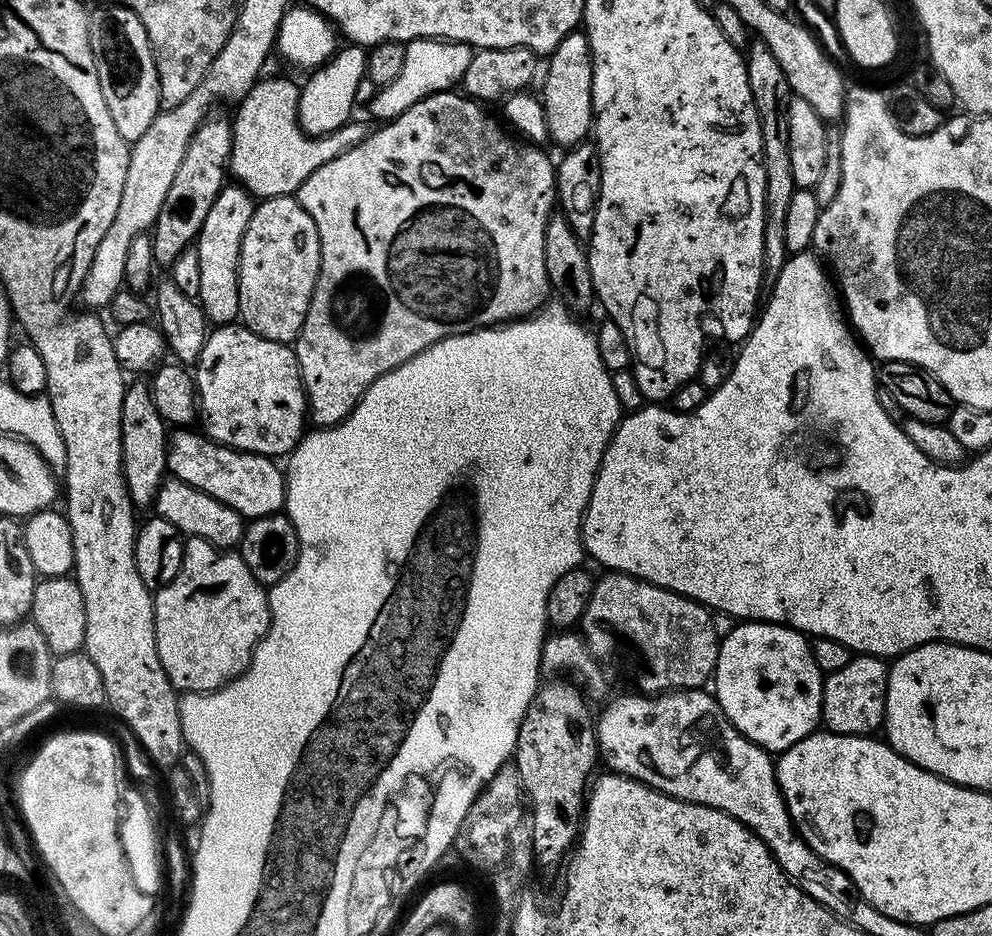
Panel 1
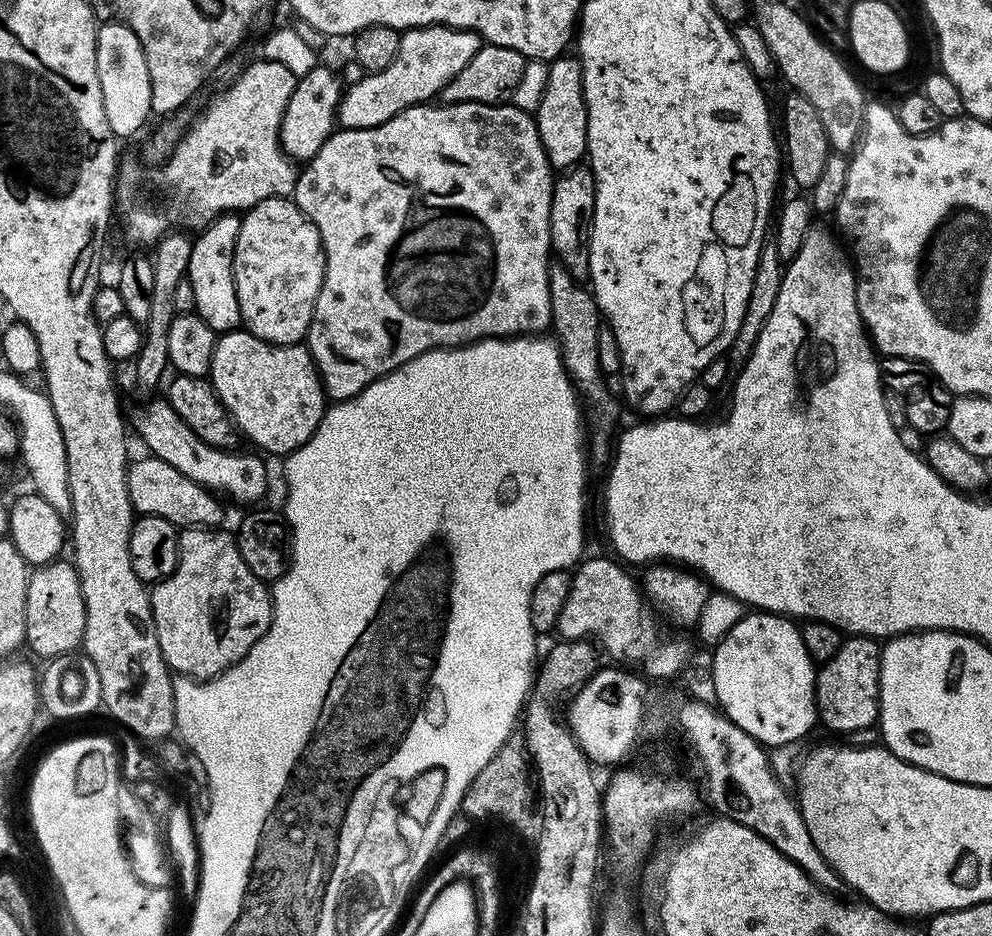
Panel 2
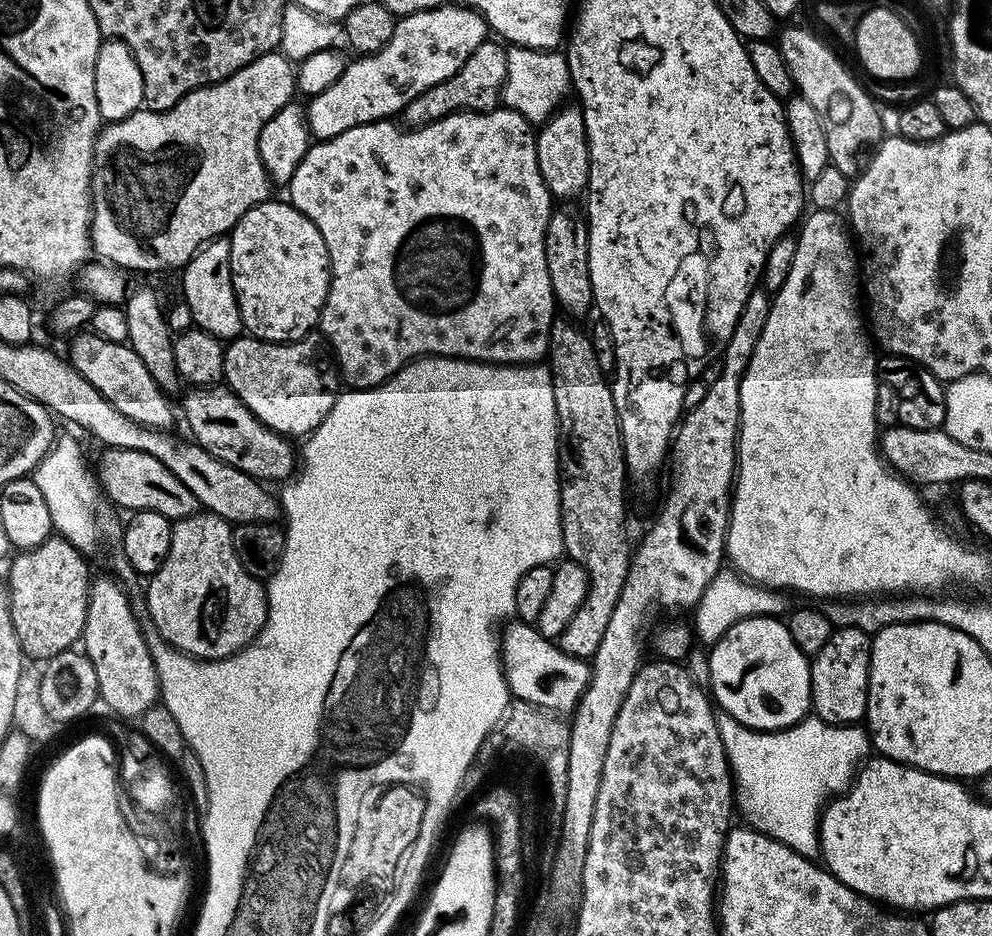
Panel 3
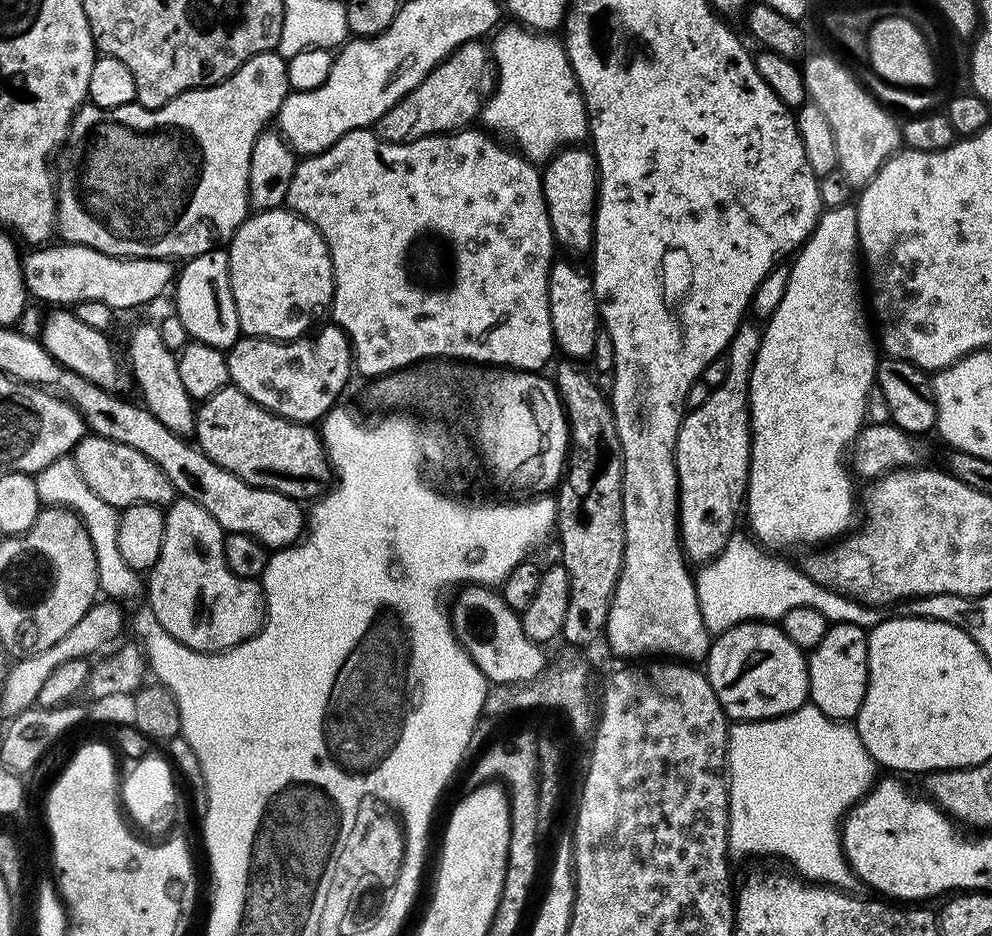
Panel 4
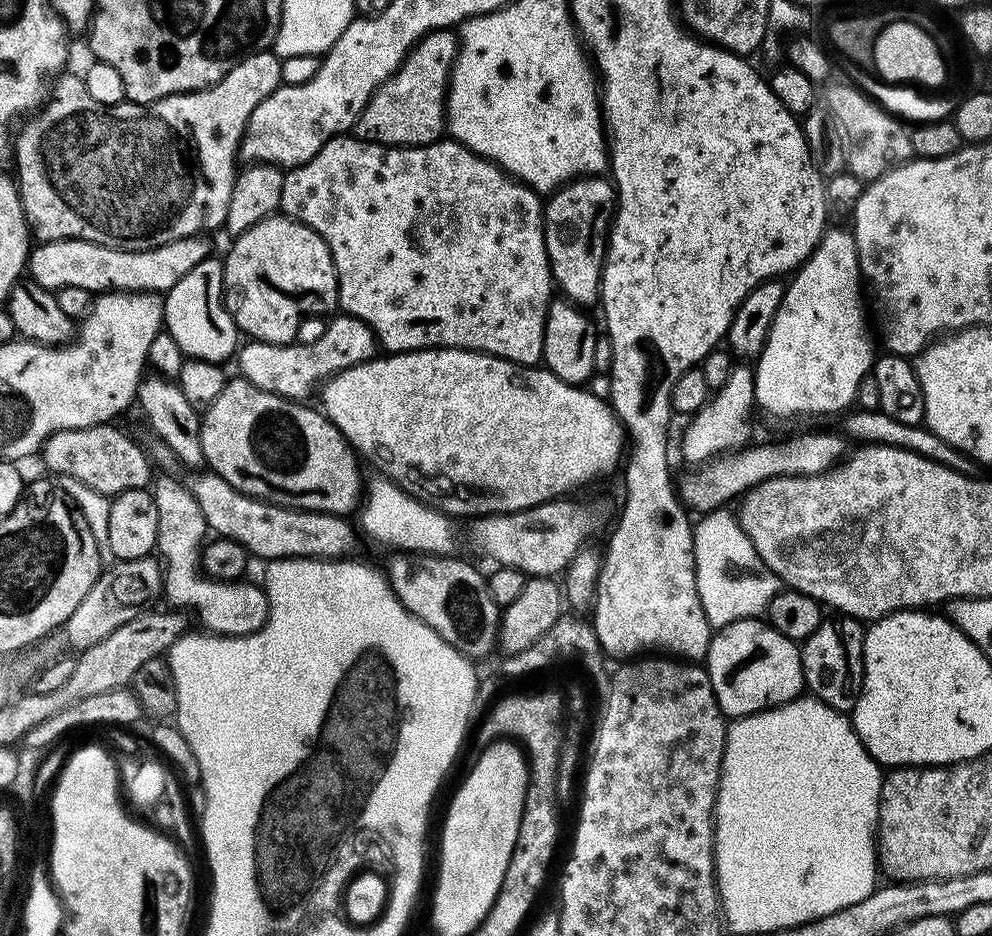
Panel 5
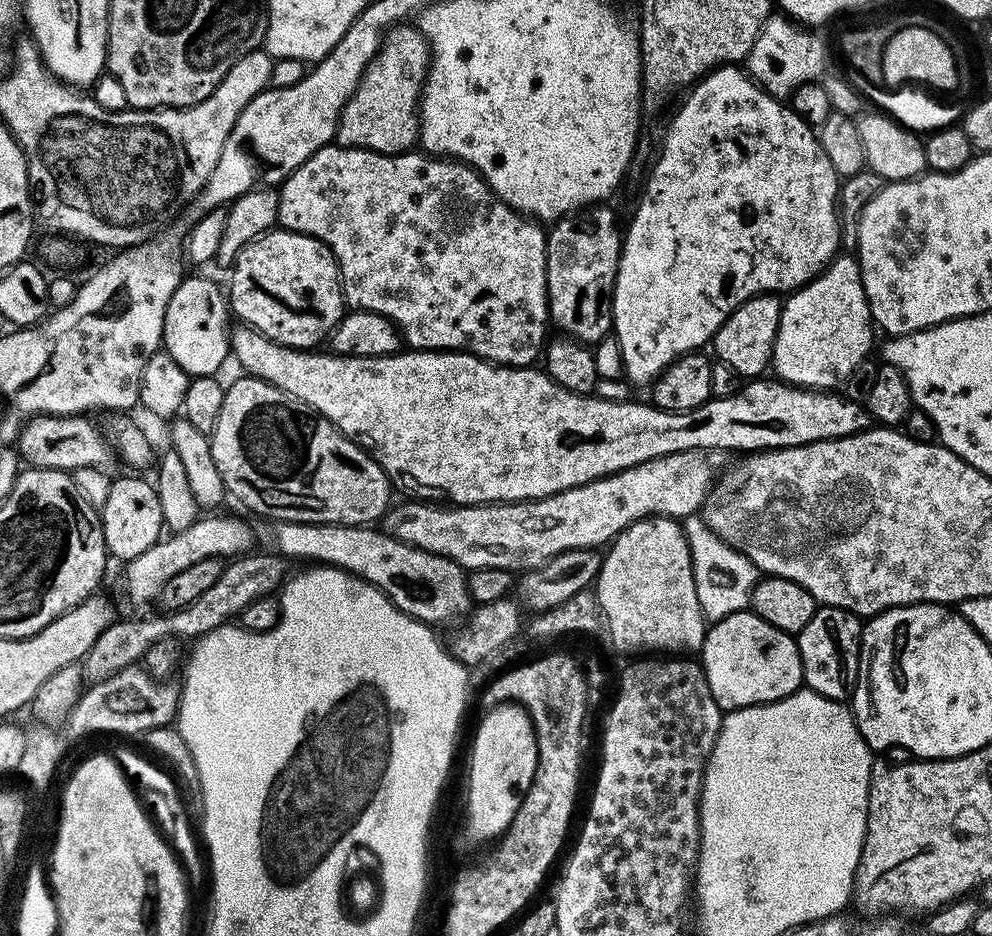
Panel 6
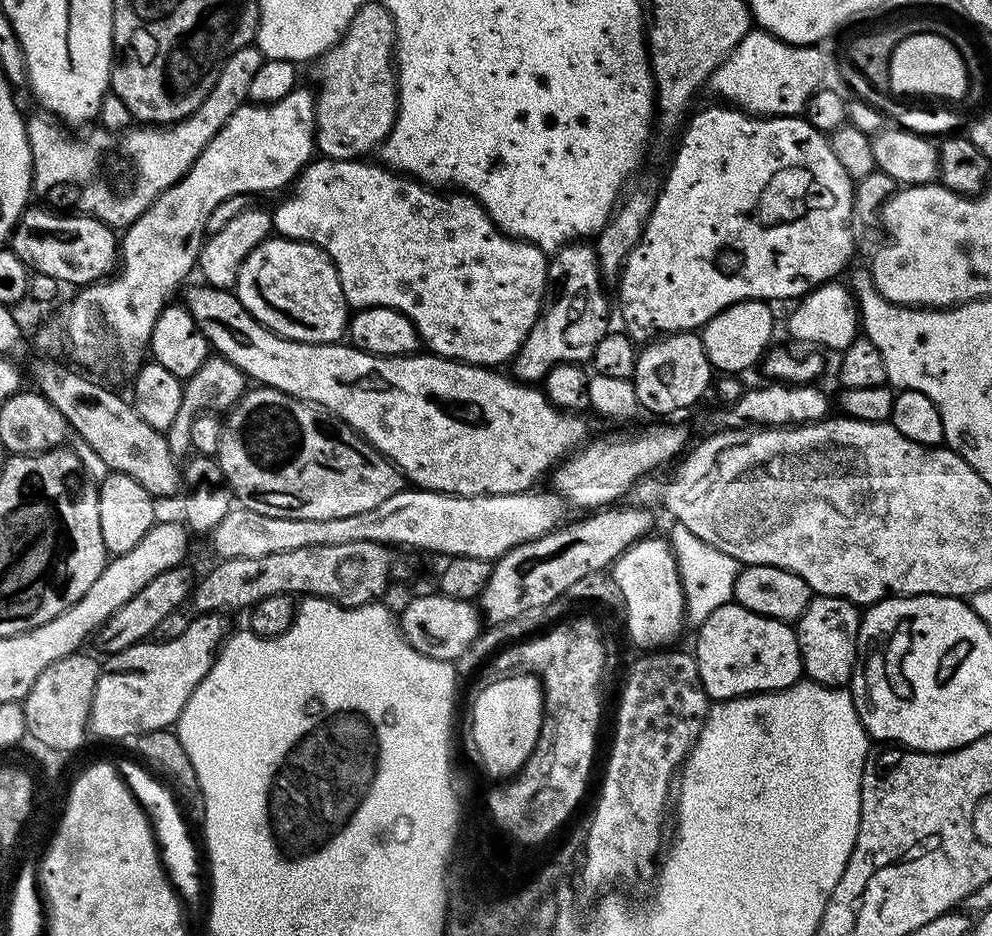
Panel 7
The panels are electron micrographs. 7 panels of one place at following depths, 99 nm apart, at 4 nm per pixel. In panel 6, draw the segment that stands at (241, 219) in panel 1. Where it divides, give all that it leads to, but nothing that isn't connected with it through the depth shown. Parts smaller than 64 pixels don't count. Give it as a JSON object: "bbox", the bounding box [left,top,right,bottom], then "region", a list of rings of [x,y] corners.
{"bbox":[162,276,230,377],"region":[[[190,276],[181,279],[178,290],[174,290],[166,306],[162,348],[170,354],[170,358],[174,358],[174,362],[178,362],[178,366],[182,366],[182,370],[188,372],[189,377],[216,376],[224,359],[229,359],[230,356],[230,304],[226,299],[225,289],[223,292],[214,281],[207,280],[204,276]]]}

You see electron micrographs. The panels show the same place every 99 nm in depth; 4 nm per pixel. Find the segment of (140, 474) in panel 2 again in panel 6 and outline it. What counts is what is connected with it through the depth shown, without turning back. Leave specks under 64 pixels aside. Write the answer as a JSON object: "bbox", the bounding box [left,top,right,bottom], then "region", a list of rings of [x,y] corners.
{"bbox":[18,415,114,473],"region":[[[87,415],[36,416],[29,420],[18,437],[18,455],[25,465],[33,468],[57,468],[73,473],[77,468],[111,469],[114,453],[105,433],[91,424]]]}

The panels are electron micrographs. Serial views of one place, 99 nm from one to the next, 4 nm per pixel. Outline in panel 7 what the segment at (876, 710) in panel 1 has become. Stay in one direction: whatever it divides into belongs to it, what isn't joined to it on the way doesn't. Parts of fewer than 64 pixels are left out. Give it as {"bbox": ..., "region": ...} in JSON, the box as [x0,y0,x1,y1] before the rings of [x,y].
{"bbox":[794,595,861,688],"region":[[[813,595],[812,601],[794,624],[802,672],[807,679],[815,684],[825,684],[827,688],[843,688],[851,681],[852,671],[856,669],[861,615],[861,609],[846,598]]]}

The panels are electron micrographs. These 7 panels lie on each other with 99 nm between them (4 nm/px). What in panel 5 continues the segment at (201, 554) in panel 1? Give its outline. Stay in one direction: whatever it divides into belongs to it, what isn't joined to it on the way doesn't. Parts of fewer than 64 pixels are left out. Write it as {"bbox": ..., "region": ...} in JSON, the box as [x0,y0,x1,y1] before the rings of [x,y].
{"bbox":[150,474,268,636],"region":[[[172,474],[160,475],[155,477],[150,491],[154,502],[158,502],[156,552],[162,561],[164,573],[163,599],[165,601],[168,599],[173,609],[196,612],[201,626],[204,627],[201,629],[209,633],[218,636],[254,634],[268,623],[267,591],[259,583],[256,583],[257,585],[248,584],[249,582],[224,584],[221,580],[210,580],[205,577],[200,553],[210,529],[202,514],[202,506],[198,506],[194,494],[183,479],[175,480]]]}

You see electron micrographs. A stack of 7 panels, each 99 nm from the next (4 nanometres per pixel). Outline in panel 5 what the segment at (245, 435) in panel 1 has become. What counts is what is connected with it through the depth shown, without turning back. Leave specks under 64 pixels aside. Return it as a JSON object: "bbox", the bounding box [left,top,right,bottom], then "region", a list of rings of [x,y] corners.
{"bbox":[238,314,377,402],"region":[[[347,314],[333,315],[328,322],[317,340],[308,340],[305,344],[265,344],[263,340],[248,342],[238,352],[239,375],[258,386],[258,390],[278,394],[287,400],[304,402],[312,391],[315,393],[331,376],[338,375],[342,370],[350,370],[350,366],[358,366],[377,355],[376,336],[366,322]]]}

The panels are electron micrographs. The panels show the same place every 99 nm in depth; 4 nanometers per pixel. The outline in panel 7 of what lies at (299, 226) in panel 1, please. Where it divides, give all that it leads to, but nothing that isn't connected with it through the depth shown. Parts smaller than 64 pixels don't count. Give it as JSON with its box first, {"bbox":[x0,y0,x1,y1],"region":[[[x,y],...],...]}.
{"bbox":[234,238,350,344],"region":[[[269,238],[262,241],[242,262],[240,273],[234,285],[234,291],[236,297],[242,302],[242,306],[246,306],[248,313],[258,323],[269,328],[274,334],[285,336],[287,340],[297,340],[298,342],[306,342],[307,344],[335,344],[348,331],[350,306],[342,294],[342,282],[338,282],[338,274],[336,273],[336,267],[332,265],[332,259],[314,244],[304,244],[301,240],[286,240],[283,238]]]}

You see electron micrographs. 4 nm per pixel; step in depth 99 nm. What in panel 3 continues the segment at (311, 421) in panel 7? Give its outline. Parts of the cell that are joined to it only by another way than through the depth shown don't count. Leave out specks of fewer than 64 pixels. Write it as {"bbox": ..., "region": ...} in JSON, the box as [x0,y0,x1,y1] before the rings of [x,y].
{"bbox":[182,386,298,482],"region":[[[195,386],[187,389],[188,393],[184,396],[184,412],[182,408],[182,420],[188,423],[188,428],[192,431],[191,439],[200,444],[209,452],[214,454],[222,462],[250,474],[256,480],[269,482],[268,480],[280,480],[284,482],[297,471],[298,452],[292,449],[293,441],[280,432],[270,430],[256,417],[251,410],[241,402],[231,388],[227,386],[209,386],[207,388],[198,388]]]}

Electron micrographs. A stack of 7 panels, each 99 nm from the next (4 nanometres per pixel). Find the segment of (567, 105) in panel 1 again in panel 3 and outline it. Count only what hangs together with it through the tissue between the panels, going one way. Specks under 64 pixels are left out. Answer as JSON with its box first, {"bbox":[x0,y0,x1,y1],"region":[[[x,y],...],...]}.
{"bbox":[536,106,592,202],"region":[[[561,106],[553,112],[549,120],[539,125],[536,132],[538,150],[538,170],[548,191],[560,202],[572,202],[576,195],[588,186],[588,167],[592,159],[588,156],[588,135],[584,125],[584,114],[579,107]]]}

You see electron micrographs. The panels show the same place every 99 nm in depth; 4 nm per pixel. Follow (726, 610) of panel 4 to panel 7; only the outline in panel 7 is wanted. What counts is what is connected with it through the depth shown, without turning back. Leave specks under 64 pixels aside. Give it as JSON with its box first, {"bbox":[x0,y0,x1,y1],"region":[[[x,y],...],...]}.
{"bbox":[670,523,741,622],"region":[[[673,523],[671,527],[670,543],[684,591],[684,611],[689,621],[703,622],[706,618],[710,618],[710,614],[714,614],[714,610],[718,610],[718,606],[732,600],[734,582],[741,565],[737,564],[734,558],[730,558],[730,554],[714,550],[710,542],[702,542],[698,534],[690,534],[686,526]]]}

